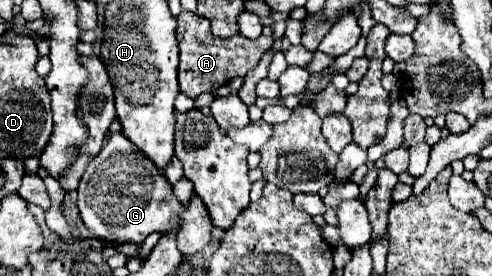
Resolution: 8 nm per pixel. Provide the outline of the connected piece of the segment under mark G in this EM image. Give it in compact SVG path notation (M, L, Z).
M109 133L105 137L103 149L83 173L77 193L81 219L99 239L141 243L153 231L167 233L179 223L181 231L177 235L177 243L183 255L193 255L211 241L213 225L209 223L203 201L193 197L185 209L173 195L171 183L161 177L161 171L153 165L153 161L149 161L135 145L131 145L123 133Z

